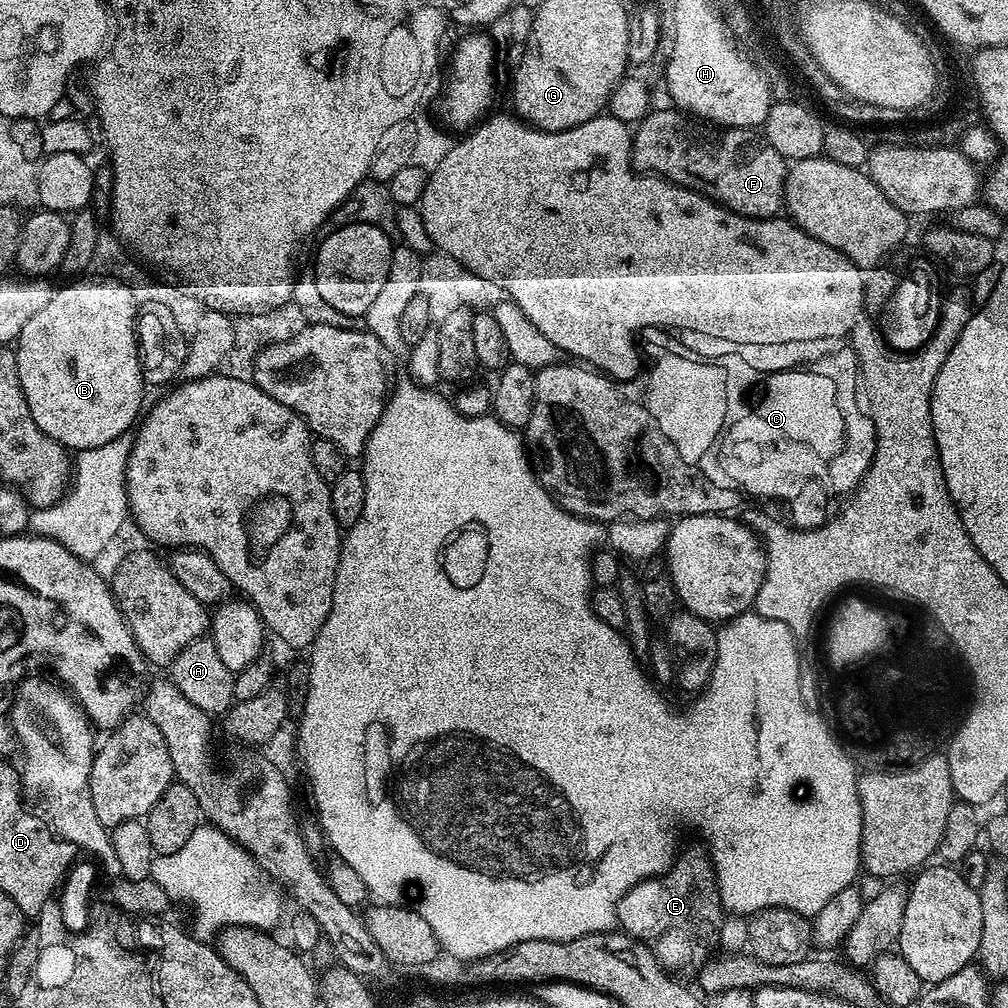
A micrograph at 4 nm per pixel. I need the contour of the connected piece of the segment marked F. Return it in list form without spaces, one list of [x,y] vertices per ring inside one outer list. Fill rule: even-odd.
[[[671,107],[649,111],[635,125],[635,151],[632,166],[644,174],[655,174],[673,184],[694,186],[697,192],[720,204],[729,212],[737,212],[754,220],[771,220],[779,217],[784,202],[784,180],[788,177],[789,161],[774,146],[770,146],[759,131],[751,128],[724,128],[709,126],[691,115]]]

